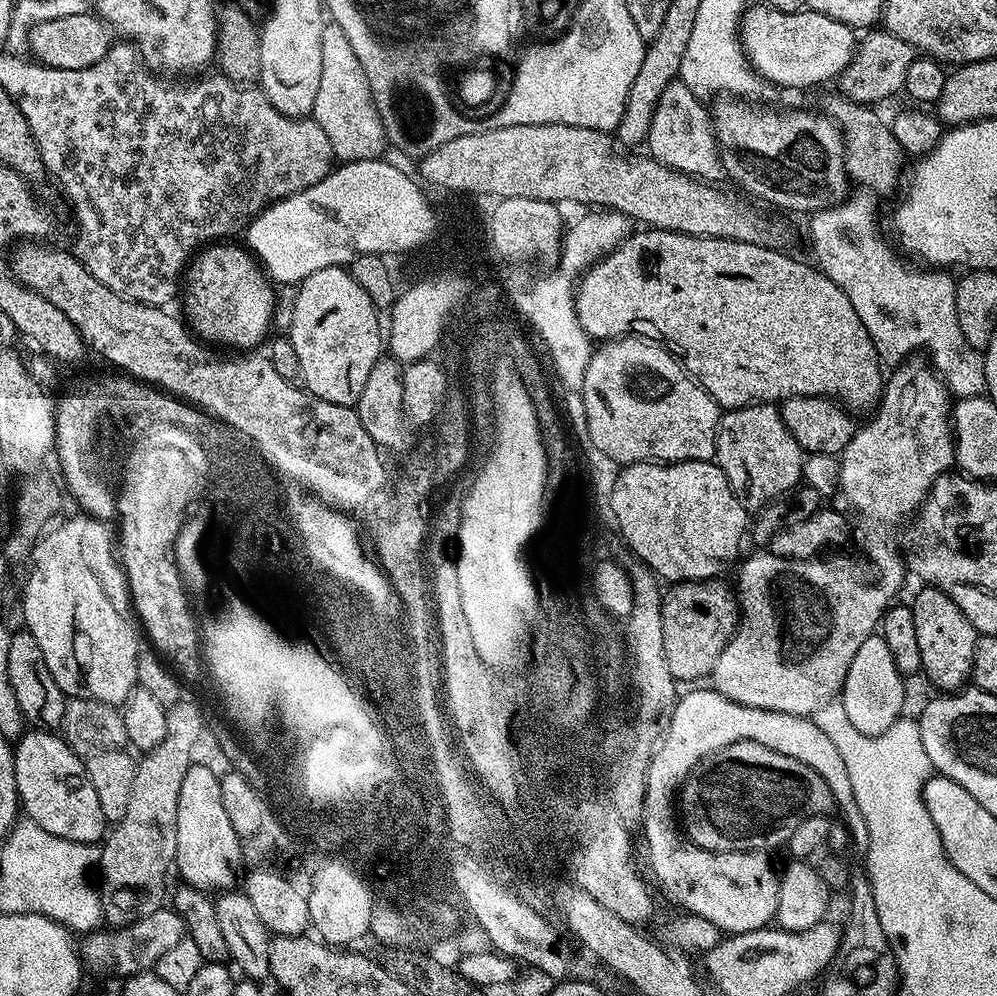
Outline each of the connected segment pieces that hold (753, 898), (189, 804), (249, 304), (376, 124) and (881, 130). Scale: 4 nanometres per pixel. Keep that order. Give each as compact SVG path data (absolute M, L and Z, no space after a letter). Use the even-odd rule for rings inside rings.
M704 686L693 687L696 688L693 692L685 696L683 693L677 699L668 730L649 762L642 827L648 839L648 852L652 855L652 872L657 882L670 895L676 896L678 903L684 904L685 913L714 922L721 933L735 934L767 928L773 923L778 906L776 895L780 881L777 869L772 869L771 862L764 857L767 855L760 850L711 852L691 842L685 843L683 848L681 837L678 832L676 837L672 829L674 797L697 762L739 740L770 746L770 750L778 750L778 754L806 762L806 766L815 772L843 774L846 762L842 762L838 746L834 746L824 731L818 730L815 719L782 714L778 710L752 708L749 704L739 704L726 698L711 687L700 687Z
M192 764L186 770L186 778L182 778L182 791L178 794L178 842L176 843L175 871L180 871L180 880L192 888L203 888L209 894L219 894L231 889L236 880L236 867L241 867L240 842L241 837L230 826L230 818L222 807L222 786L220 778L205 766Z
M231 243L207 245L189 261L182 288L185 321L205 343L224 348L232 346L234 350L252 350L270 328L276 311L276 292L256 258L245 247L228 244Z
M325 23L322 30L322 82L318 82L318 98L314 98L314 106L310 113L311 119L318 122L318 126L322 126L322 130L326 130L326 138L332 140L332 155L337 161L351 162L353 160L366 160L369 158L380 158L384 153L384 124L380 121L380 114L382 118L381 109L372 100L372 93L374 91L373 85L370 83L367 74L364 73L364 67L360 65L360 59L354 54L354 50L350 46L350 38L346 38L346 34L342 34L342 30L334 23Z
M833 94L822 107L823 115L827 116L837 128L840 129L844 137L844 171L856 184L863 187L872 187L880 198L886 198L896 188L896 183L901 183L902 173L905 171L904 160L906 161L906 153L904 147L898 142L898 138L894 138L891 127L876 113L875 107L866 104L856 104L846 97Z

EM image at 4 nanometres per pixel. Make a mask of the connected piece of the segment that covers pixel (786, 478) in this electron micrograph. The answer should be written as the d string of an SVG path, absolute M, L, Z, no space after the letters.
M757 402L748 404L745 408L733 408L725 411L720 417L720 426L716 430L715 463L726 474L734 494L744 503L749 510L760 510L765 505L772 503L777 498L783 497L783 492L788 492L797 483L801 483L804 475L805 453L794 442L790 430L780 417L780 409L772 402Z

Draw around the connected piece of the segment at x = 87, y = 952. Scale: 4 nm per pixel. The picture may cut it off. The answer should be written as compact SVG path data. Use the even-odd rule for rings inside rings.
M165 906L146 918L135 920L132 924L104 926L87 933L79 941L78 951L87 971L89 968L92 972L117 972L120 978L127 978L138 972L155 969L158 958L162 958L166 950L174 950L174 946L178 946L178 942L185 939L184 919L171 907Z

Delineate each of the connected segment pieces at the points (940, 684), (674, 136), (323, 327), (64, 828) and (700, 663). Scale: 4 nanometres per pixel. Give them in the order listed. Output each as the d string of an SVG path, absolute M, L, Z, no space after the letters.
M924 586L921 589L921 592L910 600L918 637L920 672L934 687L940 688L936 690L952 694L969 683L978 633L970 618L962 614L962 610L946 593L931 586Z
M679 78L673 80L666 90L662 90L662 98L658 98L658 106L648 131L646 152L659 164L673 168L675 172L695 176L701 182L716 182L719 176L725 175L725 170L720 161L714 120L709 109L708 112L704 109L704 104L705 101L692 93L683 81Z
M344 266L318 270L310 274L300 281L295 293L296 301L290 310L292 316L290 339L294 351L298 353L298 362L302 362L303 387L313 396L326 402L355 406L362 394L362 386L366 386L366 378L370 378L370 369L382 355L381 313L370 298L370 294L366 294L366 290L362 290L362 286L354 282L351 271Z
M52 730L25 731L24 735L15 741L12 757L18 804L27 819L38 822L42 830L50 830L50 834L58 834L58 838L66 838L70 842L96 844L105 839L106 821L102 814L102 805L98 802L98 793L94 790L94 782L90 782L81 753L75 752L65 742L63 735Z
M717 578L714 580L686 580L683 582L676 582L671 585L672 588L663 593L662 599L660 601L660 609L662 610L662 618L664 621L662 622L662 642L664 643L664 661L666 662L666 666L670 670L670 674L672 675L672 679L677 682L683 682L683 680L696 680L692 682L700 682L700 680L709 675L711 673L712 668L718 662L718 658L722 654L722 650L726 645L728 645L728 639L732 637L733 633L736 631L736 627L739 624L739 601L735 591L726 585L724 585L725 581L723 579Z

